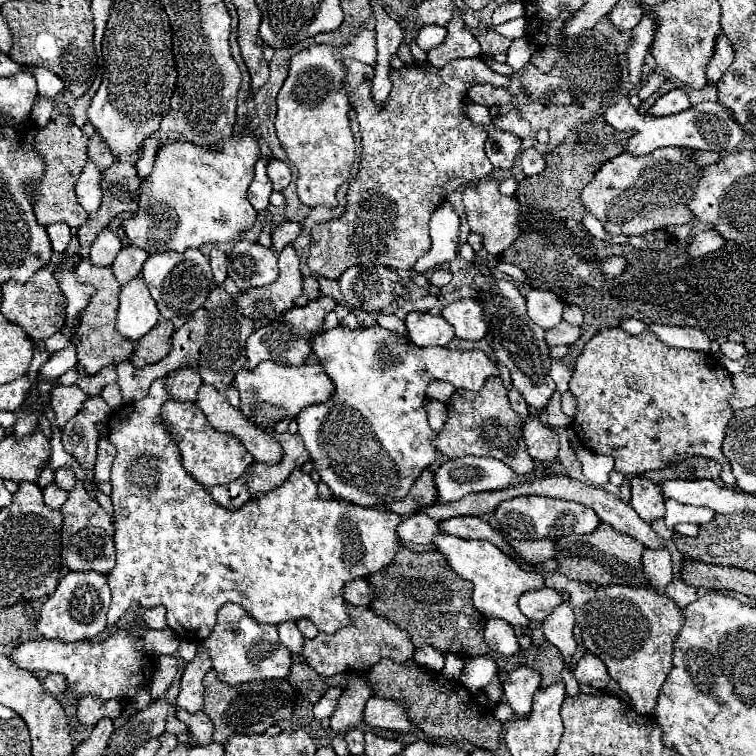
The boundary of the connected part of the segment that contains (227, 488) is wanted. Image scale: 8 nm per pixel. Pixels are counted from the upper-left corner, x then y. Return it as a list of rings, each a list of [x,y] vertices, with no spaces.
[[[243,476],[227,485],[211,487],[210,491],[217,503],[230,510],[236,510],[243,502],[249,500],[249,492],[245,488]]]

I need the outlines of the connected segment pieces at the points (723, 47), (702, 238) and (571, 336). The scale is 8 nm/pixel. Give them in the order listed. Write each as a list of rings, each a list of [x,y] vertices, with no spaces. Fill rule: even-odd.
[[[721,36],[721,40],[717,40],[717,50],[707,66],[707,80],[711,84],[717,84],[725,74],[725,70],[731,66],[731,62],[733,62],[733,48],[729,46],[727,36]]]
[[[711,228],[711,230],[699,232],[699,234],[693,238],[693,242],[689,244],[689,250],[687,250],[687,252],[689,252],[691,256],[705,256],[705,254],[709,254],[709,252],[719,250],[723,244],[725,244],[725,238]]]
[[[563,322],[561,326],[545,332],[545,342],[547,342],[549,348],[559,346],[559,344],[571,344],[571,342],[575,342],[579,338],[579,334],[581,334],[579,326],[571,326],[571,324]]]

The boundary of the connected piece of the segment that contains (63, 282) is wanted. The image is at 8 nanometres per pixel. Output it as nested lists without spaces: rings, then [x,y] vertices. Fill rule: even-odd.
[[[59,264],[59,290],[65,296],[67,304],[65,304],[65,326],[61,328],[61,332],[67,336],[69,344],[73,338],[73,332],[77,330],[77,324],[81,322],[81,312],[83,308],[89,304],[89,298],[93,296],[93,286],[89,284],[81,284],[73,272],[73,266],[63,266]]]

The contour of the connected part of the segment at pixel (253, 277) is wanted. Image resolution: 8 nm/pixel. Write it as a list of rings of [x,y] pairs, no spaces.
[[[241,240],[235,244],[227,268],[239,290],[267,286],[277,278],[277,256],[271,248]]]

